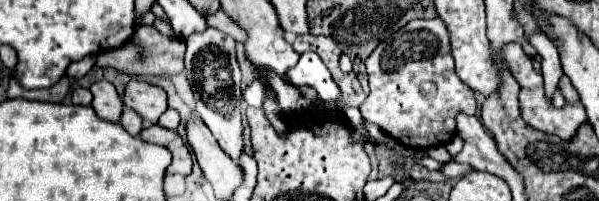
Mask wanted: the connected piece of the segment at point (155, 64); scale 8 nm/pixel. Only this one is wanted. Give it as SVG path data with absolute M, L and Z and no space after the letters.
M141 26L135 30L133 38L113 50L105 50L97 56L97 66L113 66L117 70L139 74L139 76L161 76L161 74L177 74L183 70L183 56L185 56L185 42L181 38L165 38L153 26Z

